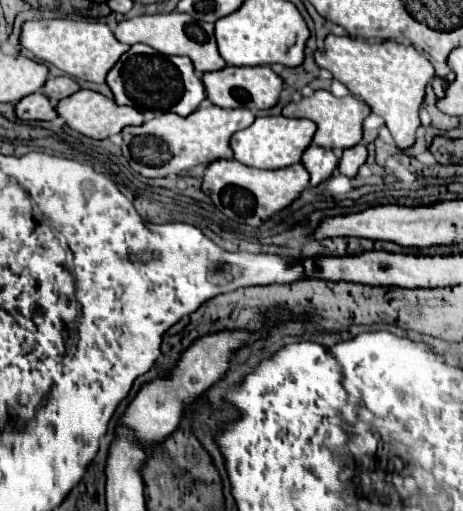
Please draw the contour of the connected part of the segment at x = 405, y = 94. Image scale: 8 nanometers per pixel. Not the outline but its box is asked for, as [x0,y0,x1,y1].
[315,34,435,150]

